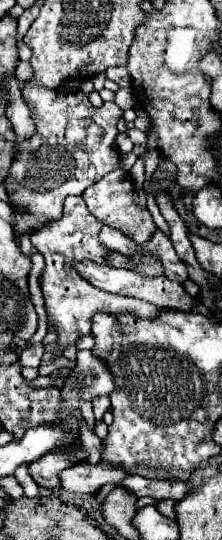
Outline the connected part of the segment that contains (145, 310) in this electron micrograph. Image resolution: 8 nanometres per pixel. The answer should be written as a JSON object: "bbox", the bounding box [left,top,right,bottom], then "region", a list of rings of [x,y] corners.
{"bbox":[31,197,159,347],"region":[[[67,197],[63,217],[59,221],[47,223],[43,229],[39,229],[31,235],[33,247],[45,257],[45,275],[43,275],[41,289],[43,289],[45,309],[47,309],[47,317],[49,317],[49,327],[53,327],[57,331],[57,335],[59,335],[57,343],[63,347],[75,343],[77,337],[91,333],[91,317],[97,311],[133,313],[143,319],[153,319],[159,311],[159,307],[155,307],[151,303],[99,291],[91,283],[87,283],[77,271],[73,271],[73,261],[77,261],[77,259],[88,259],[98,264],[106,264],[105,255],[109,251],[97,239],[101,227],[103,227],[103,223],[99,223],[87,211],[87,205],[83,203],[81,197]]]}

